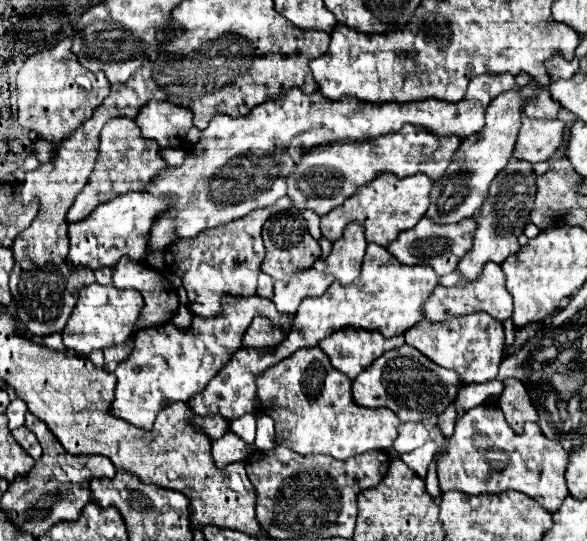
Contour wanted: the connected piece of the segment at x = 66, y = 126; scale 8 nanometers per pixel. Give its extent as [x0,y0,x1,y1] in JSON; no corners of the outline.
[17,38,109,144]

